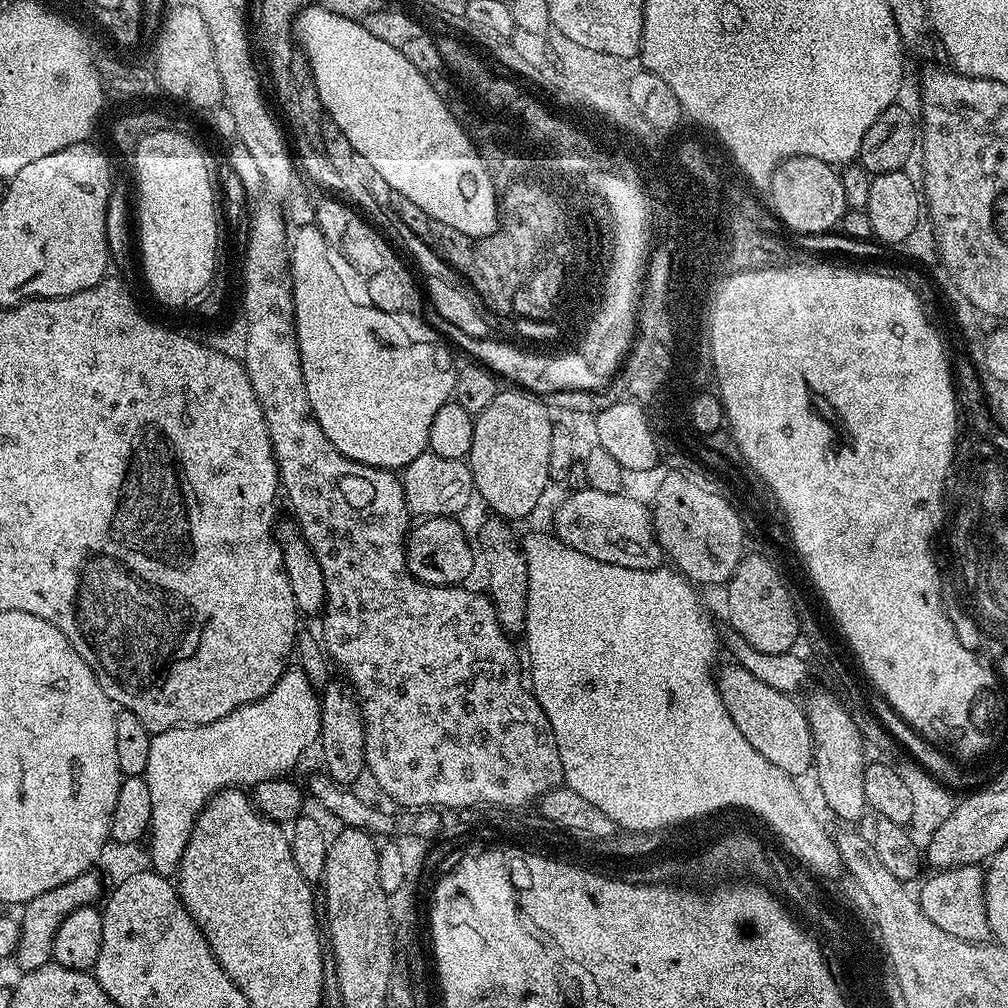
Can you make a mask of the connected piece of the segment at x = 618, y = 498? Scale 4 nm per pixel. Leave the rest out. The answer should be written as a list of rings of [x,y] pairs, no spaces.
[[[588,488],[569,491],[564,501],[556,508],[556,528],[554,534],[578,554],[586,554],[598,562],[606,562],[610,566],[622,566],[626,570],[654,570],[665,563],[664,547],[656,536],[656,527],[652,521],[652,509],[647,503],[628,496],[624,492],[614,494],[602,494],[602,490]]]

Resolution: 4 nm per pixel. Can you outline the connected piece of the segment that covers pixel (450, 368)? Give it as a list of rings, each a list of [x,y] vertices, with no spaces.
[[[315,223],[295,229],[290,240],[292,258],[292,297],[296,311],[296,341],[300,347],[306,394],[322,434],[346,458],[366,466],[403,470],[418,454],[428,451],[430,422],[442,406],[453,399],[457,361],[452,361],[443,343],[412,340],[395,315],[384,313],[371,303],[362,308],[349,303],[344,289],[332,274],[328,258],[332,255],[326,238]]]

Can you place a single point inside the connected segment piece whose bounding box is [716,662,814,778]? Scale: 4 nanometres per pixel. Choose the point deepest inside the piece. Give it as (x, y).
(772, 723)

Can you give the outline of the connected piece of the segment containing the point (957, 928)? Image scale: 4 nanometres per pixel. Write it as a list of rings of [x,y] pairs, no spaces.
[[[963,864],[957,868],[946,868],[931,873],[933,876],[918,888],[918,899],[922,914],[934,922],[934,926],[954,934],[954,938],[967,938],[974,944],[987,944],[993,939],[990,918],[986,918],[984,897],[985,869],[978,864]]]

